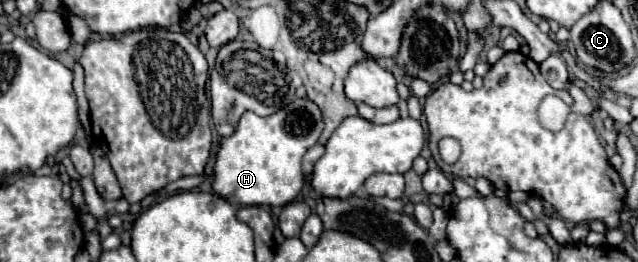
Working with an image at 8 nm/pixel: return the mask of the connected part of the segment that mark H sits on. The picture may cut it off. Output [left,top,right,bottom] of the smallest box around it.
[211,98,321,206]

